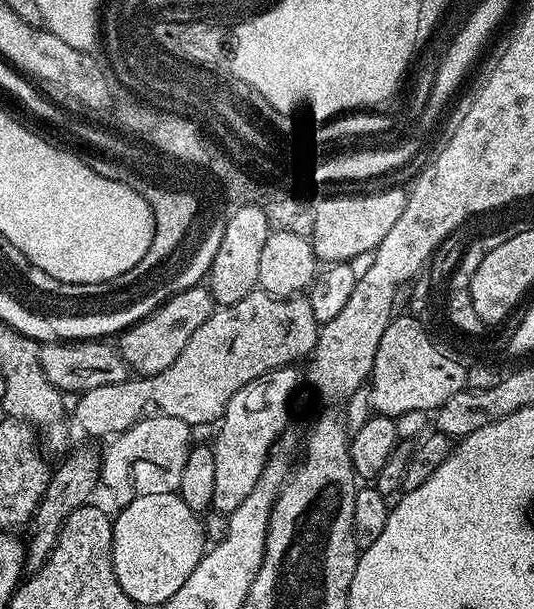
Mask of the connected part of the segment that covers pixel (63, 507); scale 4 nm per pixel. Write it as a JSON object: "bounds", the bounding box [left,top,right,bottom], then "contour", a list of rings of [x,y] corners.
{"bounds":[24,450,102,572],"contour":[[[77,450],[66,453],[60,459],[61,467],[54,469],[49,475],[49,483],[44,492],[41,493],[41,503],[37,506],[37,513],[31,519],[31,525],[28,527],[29,542],[24,543],[25,547],[25,570],[29,572],[37,571],[43,568],[43,564],[51,556],[51,552],[55,548],[55,544],[59,540],[59,531],[63,528],[63,524],[67,520],[67,516],[71,516],[71,512],[75,512],[75,508],[86,505],[90,501],[89,498],[93,494],[93,489],[99,486],[99,475],[101,473],[102,455],[93,450]]]}

